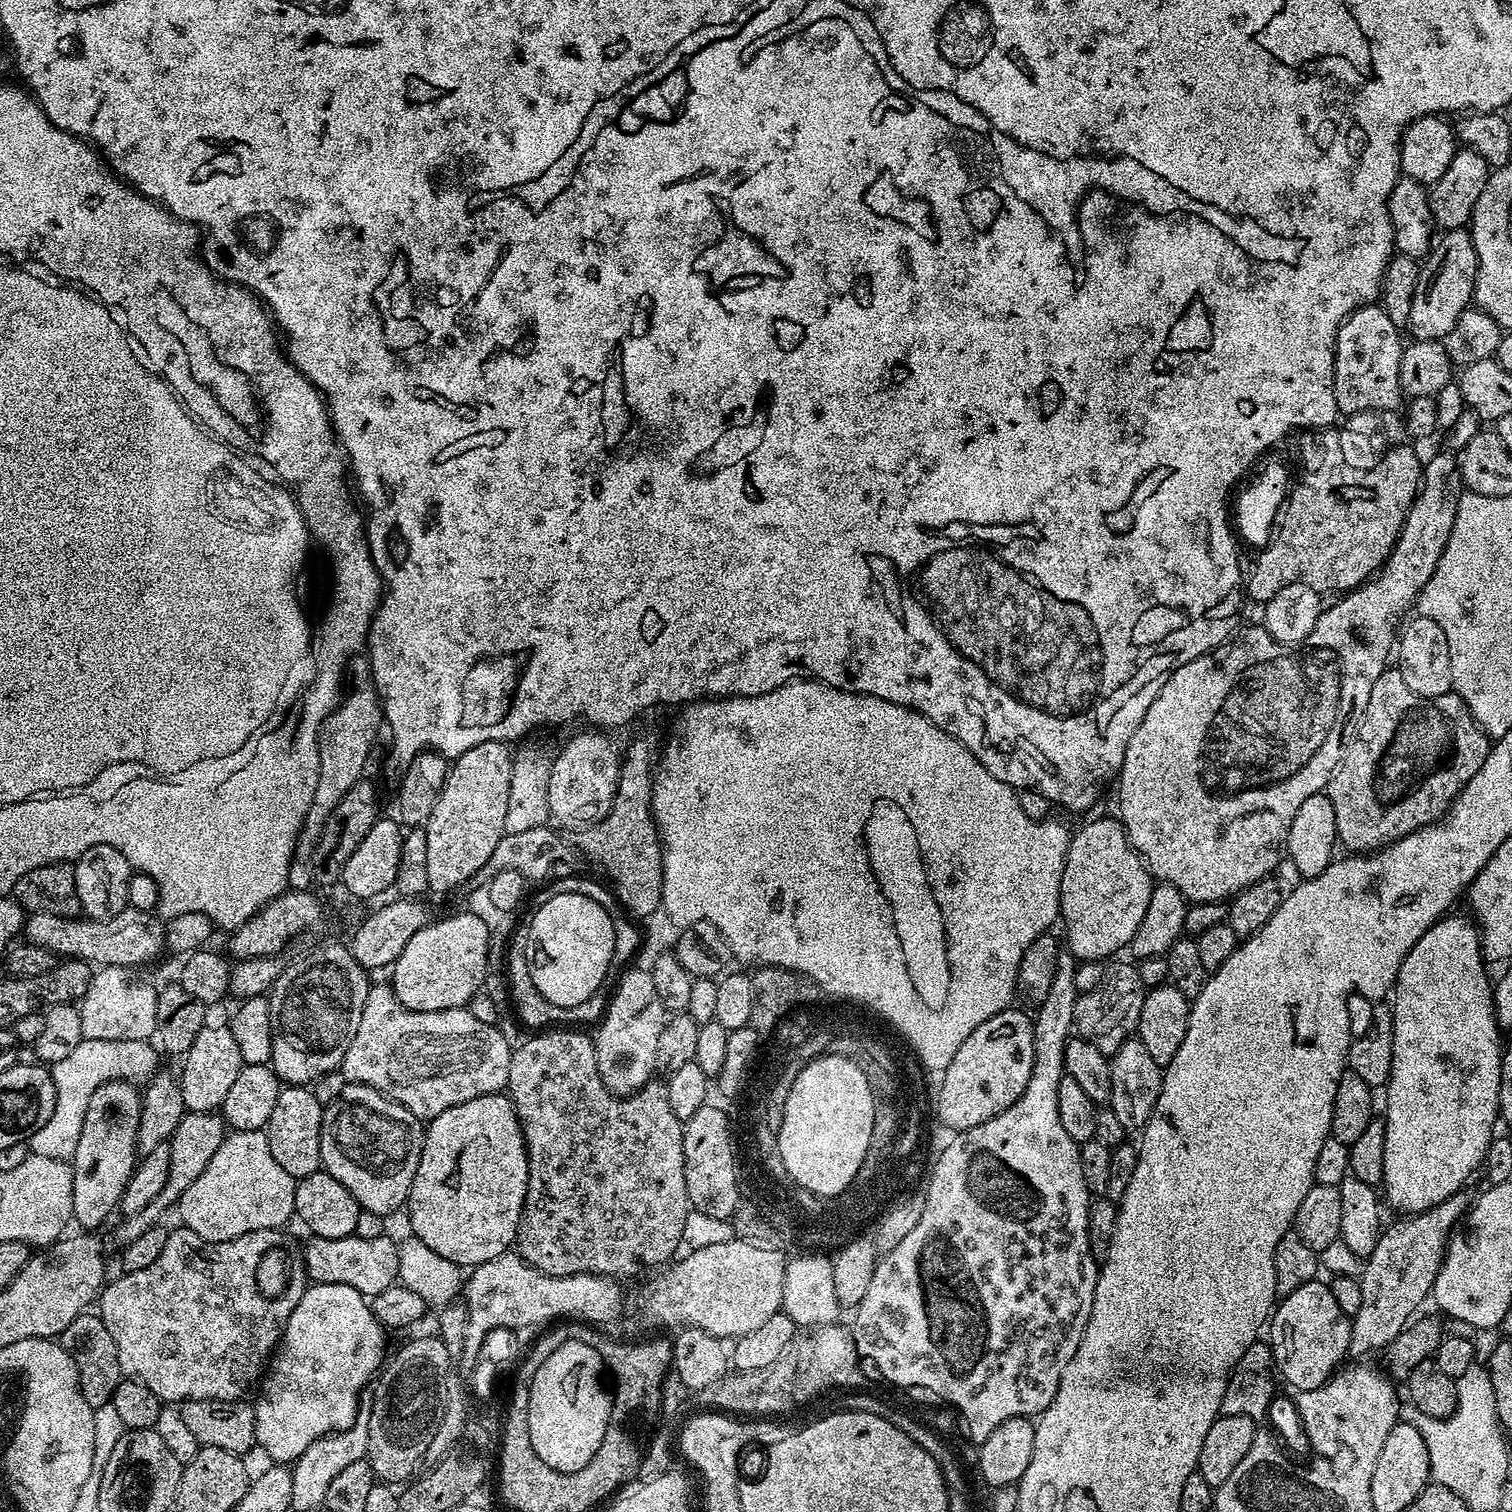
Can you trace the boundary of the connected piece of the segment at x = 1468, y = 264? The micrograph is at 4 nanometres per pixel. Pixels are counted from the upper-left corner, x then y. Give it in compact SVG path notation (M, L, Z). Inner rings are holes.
M1467 227L1462 228L1449 228L1443 233L1444 236L1435 241L1434 247L1429 251L1426 259L1420 264L1420 277L1418 278L1418 286L1414 290L1414 302L1410 302L1410 318L1408 319L1406 328L1407 331L1412 331L1410 334L1412 340L1439 340L1443 341L1445 336L1451 334L1454 330L1454 326L1458 322L1458 318L1463 314L1463 312L1470 307L1473 303L1472 291L1476 285L1476 251L1474 250L1474 242L1472 241L1471 231Z

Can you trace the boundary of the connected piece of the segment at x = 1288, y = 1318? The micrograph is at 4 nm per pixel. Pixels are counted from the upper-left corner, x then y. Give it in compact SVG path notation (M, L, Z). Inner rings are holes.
M1317 1278L1298 1286L1275 1305L1266 1328L1267 1343L1272 1350L1274 1368L1296 1392L1314 1390L1325 1384L1345 1363L1351 1342L1351 1323L1339 1308L1329 1285Z

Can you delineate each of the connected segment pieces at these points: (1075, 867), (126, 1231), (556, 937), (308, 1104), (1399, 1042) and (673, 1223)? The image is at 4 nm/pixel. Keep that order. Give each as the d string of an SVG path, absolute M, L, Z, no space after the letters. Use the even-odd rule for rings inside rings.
M1104 816L1101 818L1101 820L1092 820L1089 822L1089 824L1084 824L1081 826L1080 829L1073 831L1071 833L1070 839L1068 841L1068 853L1066 854L1066 862L1064 863L1064 869L1062 870L1062 886L1060 887L1060 914L1059 914L1059 919L1062 921L1064 920L1064 936L1066 939L1068 939L1068 944L1066 944L1067 951L1071 952L1073 956L1076 957L1077 961L1083 962L1086 960L1099 960L1101 962L1107 961L1109 958L1107 956L1112 956L1115 954L1115 952L1120 952L1129 947L1131 945L1132 939L1134 938L1134 934L1138 930L1139 924L1142 922L1142 917L1146 915L1146 906L1150 902L1150 894L1152 893L1154 887L1154 877L1151 872L1148 871L1148 865L1144 863L1143 860L1140 859L1140 855L1135 852L1132 848L1132 844L1130 841L1128 841L1128 835L1124 833L1124 825L1120 823L1119 819L1113 818L1112 820L1108 816Z
M188 1112L184 1115L182 1122L178 1122L178 1126L168 1144L170 1174L166 1178L166 1186L162 1186L162 1194L158 1194L158 1198L154 1198L154 1202L150 1202L150 1206L146 1206L146 1210L138 1210L138 1214L124 1216L121 1219L120 1229L116 1232L121 1245L134 1242L134 1238L142 1238L142 1234L146 1234L146 1230L155 1228L161 1223L160 1215L171 1204L172 1207L179 1205L180 1196L186 1190L186 1186L192 1185L194 1178L198 1178L198 1174L202 1174L202 1170L206 1170L210 1158L214 1158L218 1146L222 1146L225 1135L226 1125L223 1115L216 1112Z
M582 890L556 892L549 900L541 902L540 909L526 925L526 931L530 978L534 978L534 986L538 986L538 994L542 994L542 998L554 1002L554 1006L578 1006L605 987L603 984L608 976L608 967L613 967L614 964L612 955L616 949L616 931L612 914L598 906L594 898L590 898Z
M284 1086L278 1094L278 1102L274 1102L274 1110L268 1119L268 1141L270 1154L274 1154L278 1166L286 1170L297 1181L310 1174L321 1171L322 1165L322 1118L325 1105L314 1098L311 1087Z
M1445 915L1436 921L1414 942L1410 954L1402 962L1396 975L1396 987L1390 1000L1392 1021L1394 1022L1394 1058L1390 1066L1390 1078L1386 1085L1388 1097L1384 1100L1384 1133L1386 1134L1386 1154L1382 1154L1384 1163L1384 1179L1382 1181L1382 1196L1392 1208L1397 1208L1400 1214L1415 1214L1424 1212L1450 1198L1460 1189L1463 1189L1471 1178L1472 1171L1485 1163L1485 1156L1491 1146L1498 1117L1500 1115L1500 1067L1502 1066L1502 1029L1496 1022L1496 1007L1492 1001L1494 991L1493 981L1488 981L1488 972L1483 951L1480 946L1480 934L1477 925L1467 915Z
M544 1030L539 1034L529 1035L532 1037L512 1053L506 1095L516 1108L520 1119L520 1129L524 1132L524 1145L528 1151L528 1189L522 1206L520 1225L516 1231L514 1248L527 1264L534 1266L542 1274L611 1276L613 1280L624 1282L627 1281L627 1276L636 1276L643 1268L652 1268L655 1264L667 1265L681 1251L679 1248L682 1248L684 1244L686 1218L690 1211L684 1169L684 1124L670 1107L667 1083L649 1082L632 1095L623 1098L613 1094L600 1077L593 1037L589 1033L587 1036L584 1032L587 1031Z

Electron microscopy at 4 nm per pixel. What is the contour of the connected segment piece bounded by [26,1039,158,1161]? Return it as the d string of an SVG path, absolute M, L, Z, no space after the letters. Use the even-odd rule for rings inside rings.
M83 1040L62 1062L50 1065L56 1101L54 1114L50 1114L50 1122L42 1126L26 1141L31 1155L42 1158L58 1158L71 1161L78 1146L78 1138L82 1134L82 1122L86 1114L86 1106L90 1102L90 1094L111 1080L127 1080L129 1082L147 1082L156 1075L157 1049L147 1040L142 1041L92 1041Z

